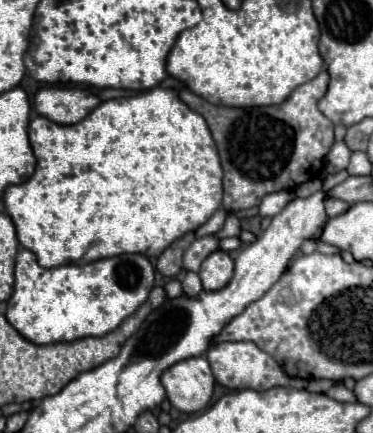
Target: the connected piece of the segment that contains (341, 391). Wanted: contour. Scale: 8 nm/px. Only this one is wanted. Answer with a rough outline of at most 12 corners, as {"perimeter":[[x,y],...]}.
{"perimeter":[[334,385],[326,395],[336,401],[356,401],[344,385]]}

